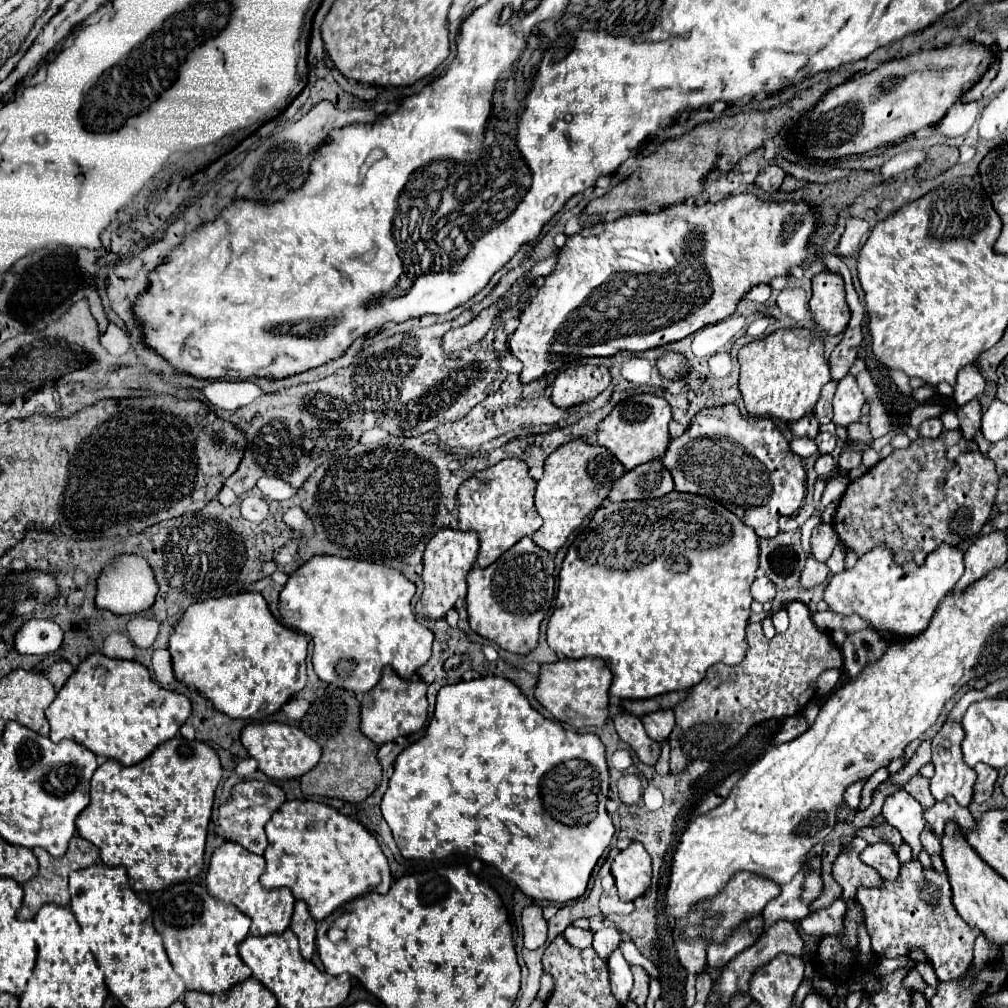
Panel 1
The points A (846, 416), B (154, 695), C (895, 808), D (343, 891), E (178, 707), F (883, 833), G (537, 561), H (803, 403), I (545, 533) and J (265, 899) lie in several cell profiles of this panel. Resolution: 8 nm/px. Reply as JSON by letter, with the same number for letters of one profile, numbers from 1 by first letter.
{"A":1,"B":2,"C":3,"D":4,"E":2,"F":5,"G":6,"H":7,"I":8,"J":9}

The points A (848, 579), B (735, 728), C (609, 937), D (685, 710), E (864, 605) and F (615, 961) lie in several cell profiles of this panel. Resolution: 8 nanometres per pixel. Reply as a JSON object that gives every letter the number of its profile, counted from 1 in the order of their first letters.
{"A":1,"B":2,"C":3,"D":2,"E":1,"F":4}

